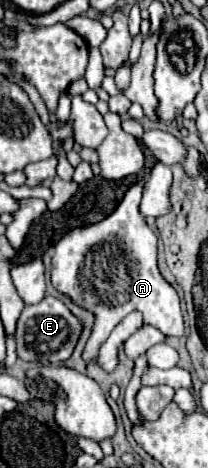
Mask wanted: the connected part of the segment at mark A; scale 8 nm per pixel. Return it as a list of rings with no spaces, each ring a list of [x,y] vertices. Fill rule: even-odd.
[[[135,182],[113,214],[97,224],[73,228],[55,244],[51,258],[51,282],[55,290],[89,310],[95,318],[83,350],[85,362],[97,358],[99,348],[113,328],[133,310],[143,314],[143,326],[155,326],[169,336],[185,332],[179,294],[157,268],[157,236],[139,212],[141,194],[143,182]]]

